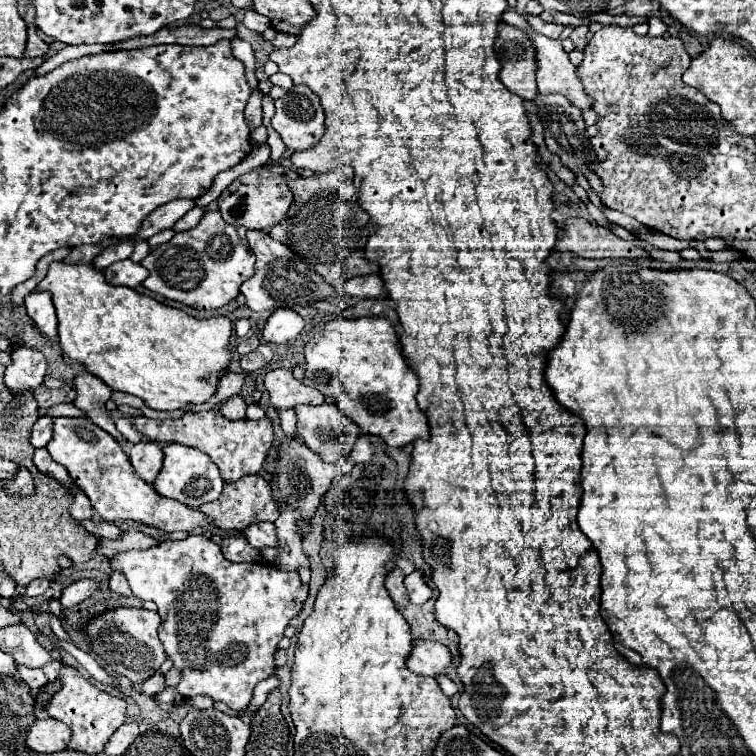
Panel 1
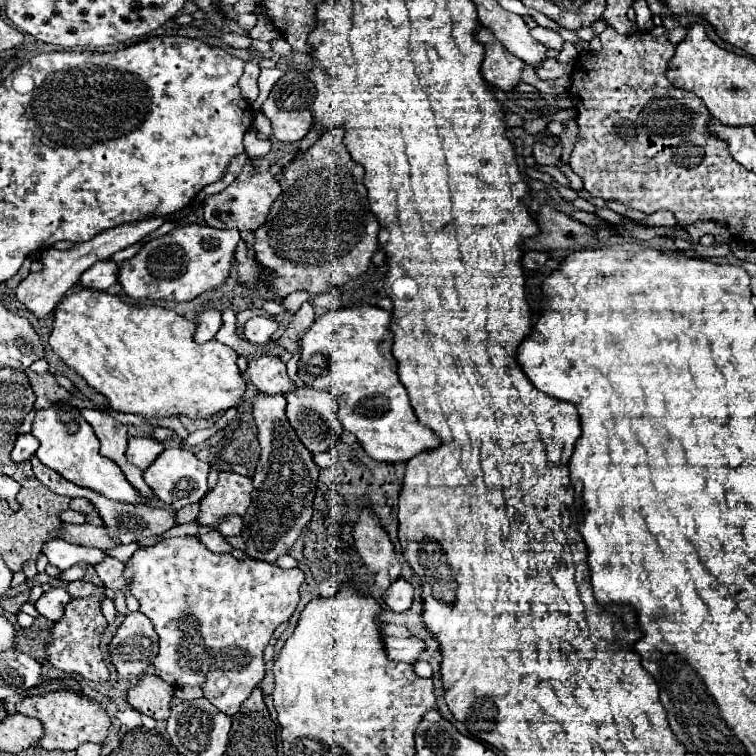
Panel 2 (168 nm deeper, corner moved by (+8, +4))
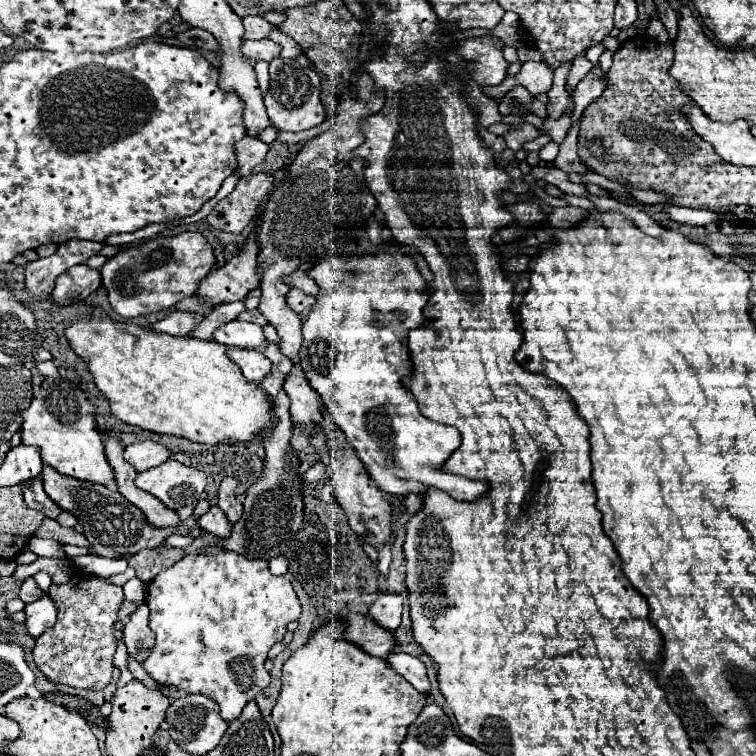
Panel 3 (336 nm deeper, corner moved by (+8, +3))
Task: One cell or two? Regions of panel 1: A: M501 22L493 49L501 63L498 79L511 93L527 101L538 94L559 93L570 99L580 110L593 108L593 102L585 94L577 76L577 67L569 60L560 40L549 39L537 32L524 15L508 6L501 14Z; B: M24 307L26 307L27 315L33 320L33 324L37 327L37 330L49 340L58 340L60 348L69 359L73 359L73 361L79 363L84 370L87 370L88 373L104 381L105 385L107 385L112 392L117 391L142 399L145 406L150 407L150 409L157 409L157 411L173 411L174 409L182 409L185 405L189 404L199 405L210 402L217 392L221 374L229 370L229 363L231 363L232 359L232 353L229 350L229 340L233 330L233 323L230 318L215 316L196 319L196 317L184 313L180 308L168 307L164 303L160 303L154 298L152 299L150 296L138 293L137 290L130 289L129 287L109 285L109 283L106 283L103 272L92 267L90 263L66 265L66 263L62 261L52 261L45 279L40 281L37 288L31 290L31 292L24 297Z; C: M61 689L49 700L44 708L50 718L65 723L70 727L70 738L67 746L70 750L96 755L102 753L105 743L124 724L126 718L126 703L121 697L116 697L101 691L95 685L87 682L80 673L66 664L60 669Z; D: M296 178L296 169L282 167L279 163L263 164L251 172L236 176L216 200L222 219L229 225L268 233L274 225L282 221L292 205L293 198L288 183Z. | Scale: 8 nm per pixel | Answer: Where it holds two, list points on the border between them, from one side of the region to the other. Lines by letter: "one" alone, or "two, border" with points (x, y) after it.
A: two, border (502, 23), (505, 22), (515, 26), (529, 39), (533, 47), (534, 77), (538, 93)
B: two, border (35, 288), (47, 290), (51, 294), (53, 309), (57, 319), (58, 339)
C: one
D: one

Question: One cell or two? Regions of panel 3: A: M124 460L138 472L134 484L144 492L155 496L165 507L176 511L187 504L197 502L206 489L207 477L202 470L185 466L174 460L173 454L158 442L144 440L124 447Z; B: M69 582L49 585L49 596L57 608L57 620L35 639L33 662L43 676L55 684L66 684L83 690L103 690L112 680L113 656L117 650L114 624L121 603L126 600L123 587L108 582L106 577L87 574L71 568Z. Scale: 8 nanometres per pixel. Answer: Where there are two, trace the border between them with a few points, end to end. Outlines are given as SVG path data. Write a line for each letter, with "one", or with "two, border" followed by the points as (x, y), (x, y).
A: two, border (171, 457), (158, 465), (138, 473)
B: one

